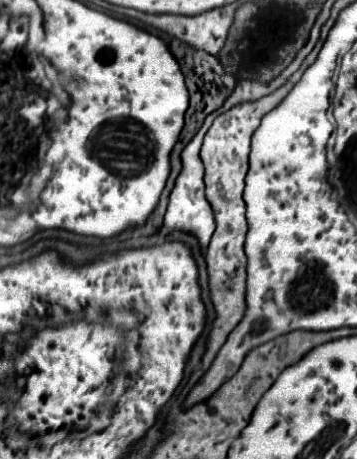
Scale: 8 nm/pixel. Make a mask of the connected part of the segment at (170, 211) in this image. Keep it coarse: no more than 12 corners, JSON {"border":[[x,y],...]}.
{"border":[[215,114],[181,152],[183,170],[169,196],[163,236],[193,234],[207,248],[215,230],[205,198],[203,136]]}

